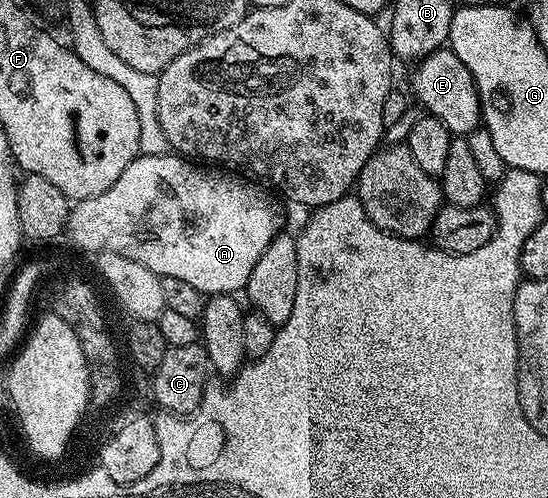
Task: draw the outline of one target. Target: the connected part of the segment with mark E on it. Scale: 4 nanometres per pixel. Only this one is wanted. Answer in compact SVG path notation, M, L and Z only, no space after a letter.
M448 47L437 49L431 55L427 55L422 61L416 62L413 73L413 93L416 104L428 116L439 119L439 123L443 123L443 127L447 127L449 132L454 135L468 135L482 124L481 120L481 96L477 94L477 84L475 79L471 79L471 71L467 71L467 67L463 67L463 59L459 59L459 55L455 55L453 50Z

